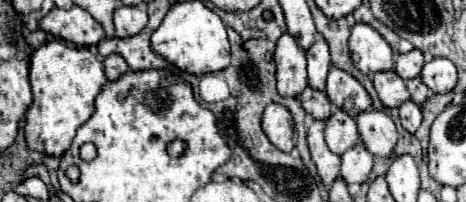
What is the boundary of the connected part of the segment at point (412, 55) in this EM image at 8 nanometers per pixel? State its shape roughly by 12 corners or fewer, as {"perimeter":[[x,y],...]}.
{"perimeter":[[419,50],[395,56],[395,72],[403,80],[417,78],[423,68]]}

